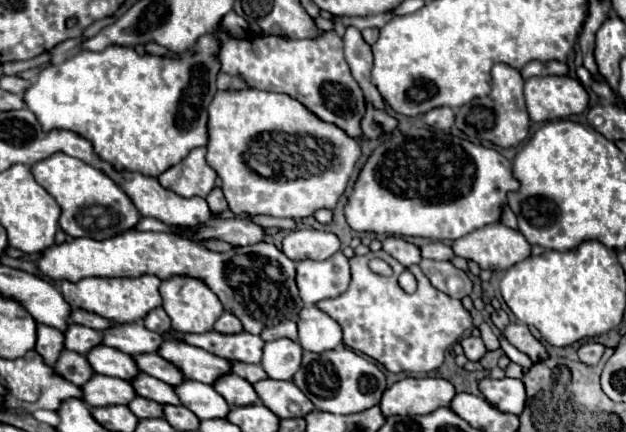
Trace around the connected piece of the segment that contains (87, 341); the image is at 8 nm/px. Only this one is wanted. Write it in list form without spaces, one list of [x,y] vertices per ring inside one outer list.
[[[71,323],[65,331],[63,331],[63,345],[69,351],[77,351],[81,355],[85,355],[89,349],[93,349],[95,345],[101,343],[101,335],[99,331],[93,331],[89,327],[81,327]]]

